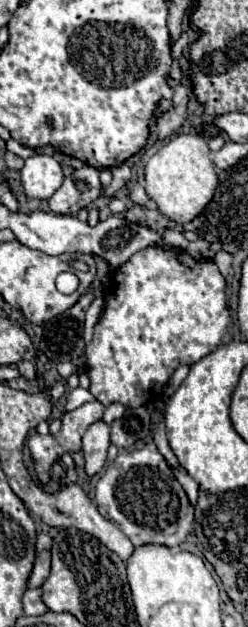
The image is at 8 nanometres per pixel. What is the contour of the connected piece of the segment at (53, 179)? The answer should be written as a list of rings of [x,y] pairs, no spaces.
[[[48,155],[28,157],[22,171],[22,187],[32,199],[50,199],[64,181],[62,165]]]

